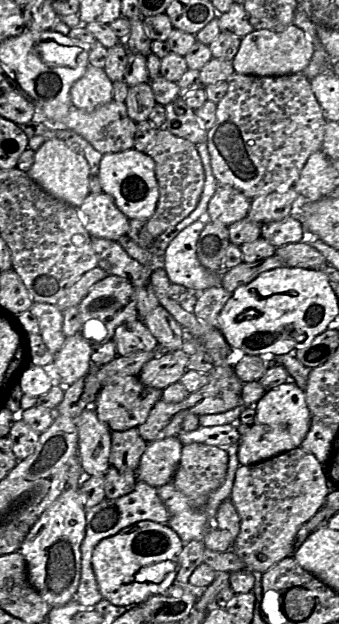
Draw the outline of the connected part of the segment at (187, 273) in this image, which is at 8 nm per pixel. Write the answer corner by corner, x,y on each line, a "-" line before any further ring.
206,216
193,222
168,244
163,256
163,269
171,283
194,291
221,286
222,272
205,269
196,254
196,244
206,223

